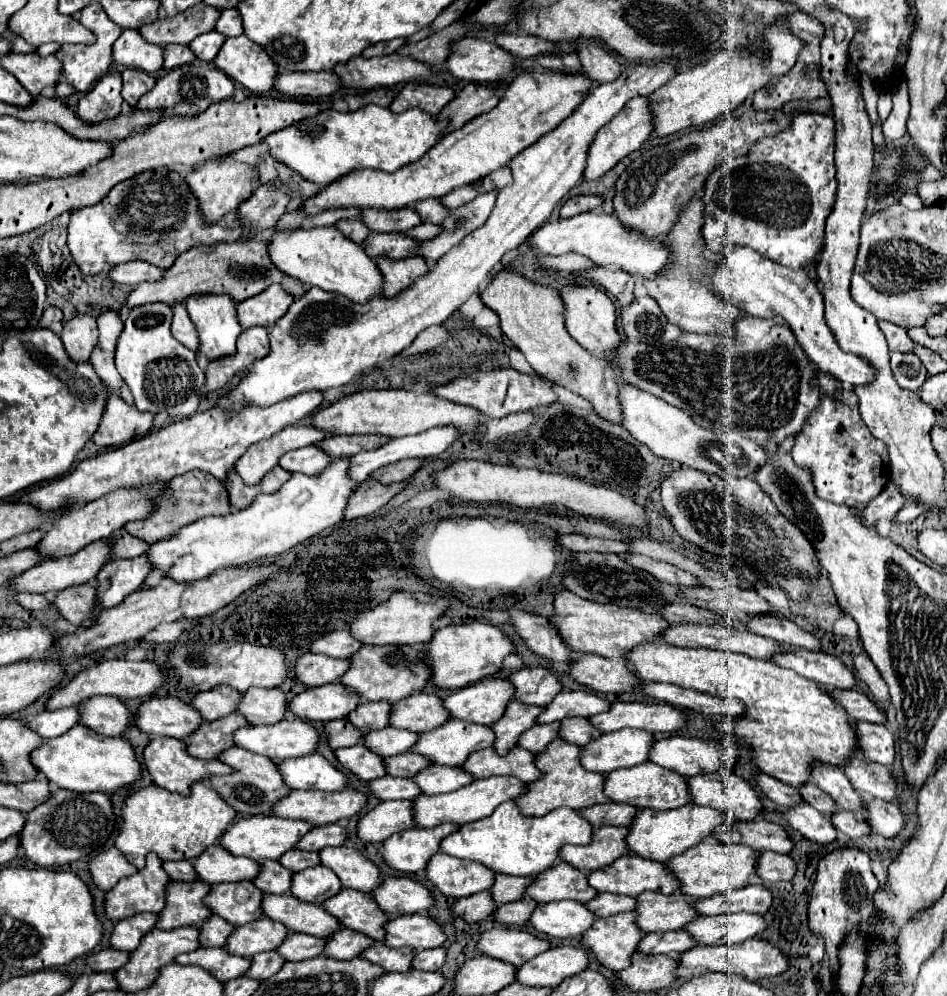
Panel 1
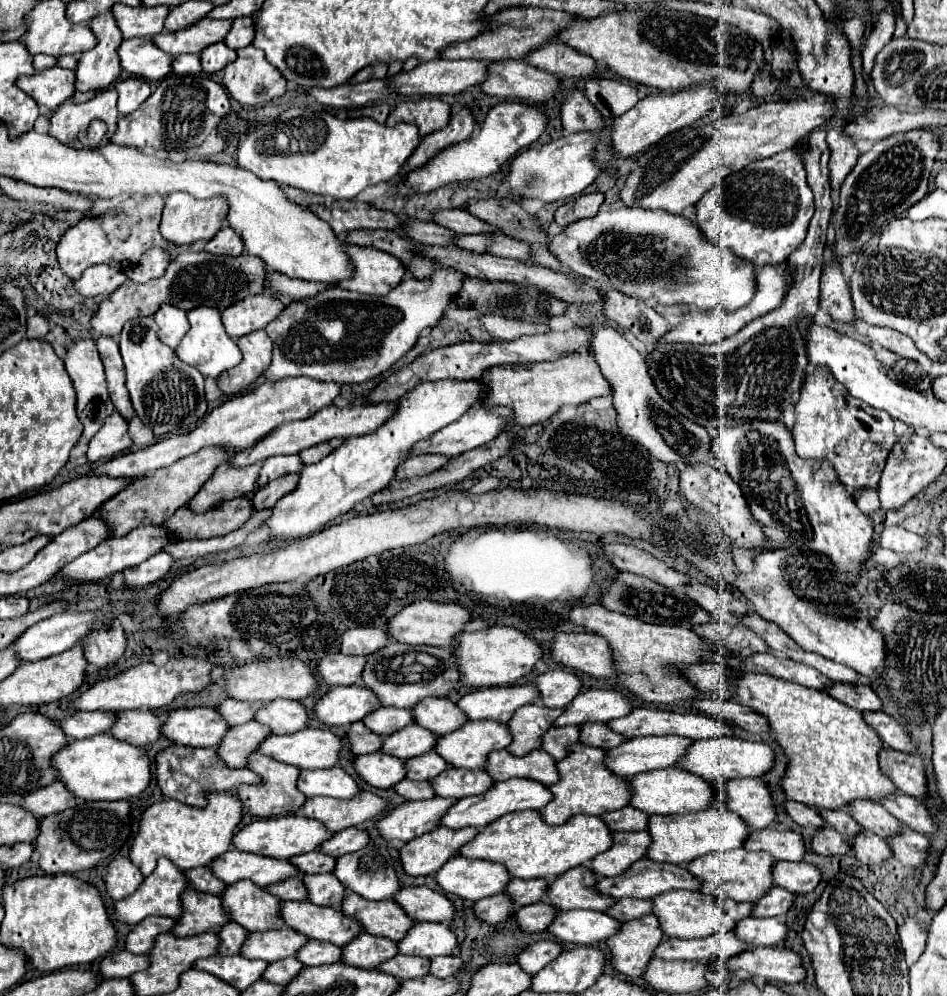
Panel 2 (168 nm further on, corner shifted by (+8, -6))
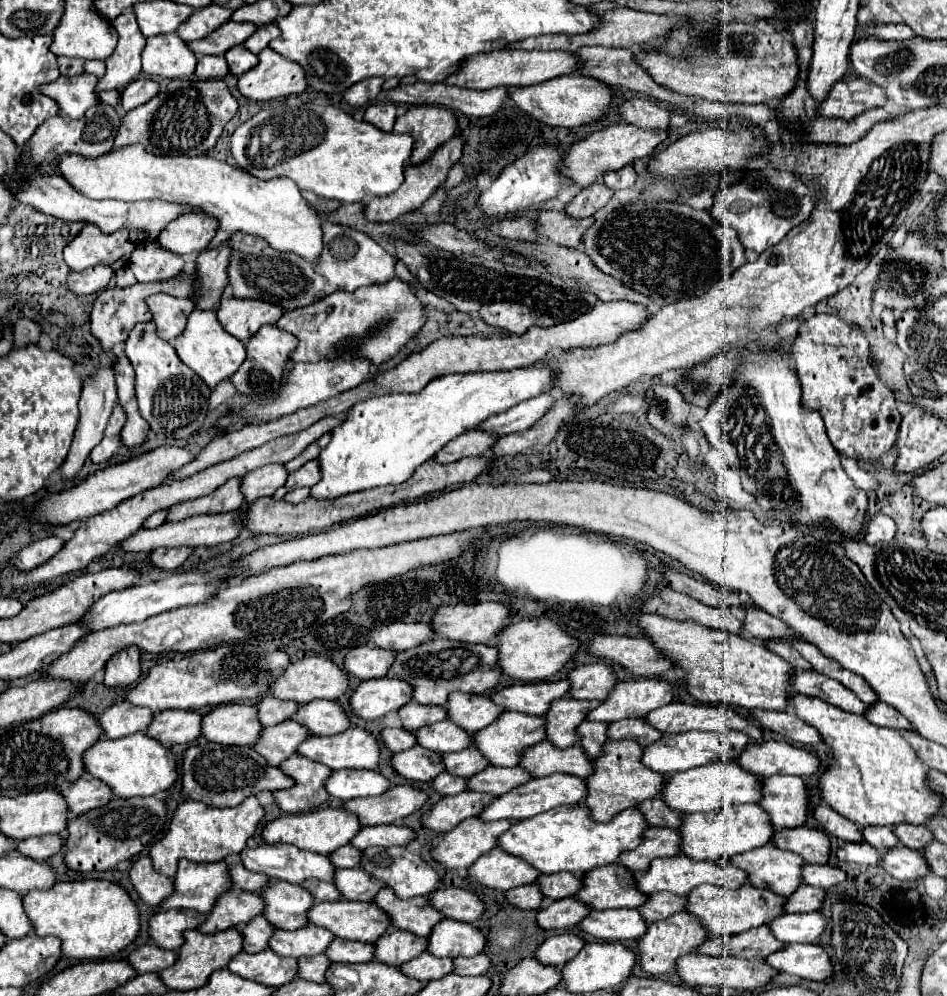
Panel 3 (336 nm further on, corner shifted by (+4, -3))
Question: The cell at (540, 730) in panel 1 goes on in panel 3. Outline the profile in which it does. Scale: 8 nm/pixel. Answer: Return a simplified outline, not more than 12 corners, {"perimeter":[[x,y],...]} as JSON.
{"perimeter":[[608,723],[578,725],[578,743],[588,757],[602,755]]}

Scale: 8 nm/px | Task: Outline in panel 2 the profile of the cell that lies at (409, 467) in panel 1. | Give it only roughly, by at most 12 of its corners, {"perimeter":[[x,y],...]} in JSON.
{"perimeter":[[444,454],[410,456],[396,470],[396,478],[426,476],[440,470]]}

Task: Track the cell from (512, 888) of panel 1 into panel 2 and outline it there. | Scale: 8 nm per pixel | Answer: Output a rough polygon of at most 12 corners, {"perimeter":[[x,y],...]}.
{"perimeter":[[512,878],[508,894],[515,907],[536,904],[546,896],[548,882]]}

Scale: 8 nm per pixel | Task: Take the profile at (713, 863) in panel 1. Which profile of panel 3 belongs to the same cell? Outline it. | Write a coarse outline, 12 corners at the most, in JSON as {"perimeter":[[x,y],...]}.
{"perimeter":[[764,845],[730,863],[776,895],[802,885],[802,857]]}

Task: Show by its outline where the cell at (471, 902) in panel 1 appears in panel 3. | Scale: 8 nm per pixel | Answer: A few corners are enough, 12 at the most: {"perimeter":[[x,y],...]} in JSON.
{"perimeter":[[534,883],[506,891],[518,909],[538,909],[542,895]]}

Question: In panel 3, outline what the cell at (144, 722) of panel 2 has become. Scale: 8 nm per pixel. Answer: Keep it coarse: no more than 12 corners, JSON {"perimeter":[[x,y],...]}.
{"perimeter":[[160,711],[144,733],[164,747],[200,737],[200,715]]}

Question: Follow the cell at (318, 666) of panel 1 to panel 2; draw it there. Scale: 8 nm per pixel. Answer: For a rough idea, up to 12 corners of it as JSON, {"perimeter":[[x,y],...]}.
{"perimeter":[[336,652],[318,674],[330,686],[360,682],[366,656]]}

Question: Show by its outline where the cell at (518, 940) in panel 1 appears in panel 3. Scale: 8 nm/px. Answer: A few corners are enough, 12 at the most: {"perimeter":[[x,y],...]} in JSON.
{"perimeter":[[574,933],[548,937],[536,951],[542,965],[562,967],[584,941]]}

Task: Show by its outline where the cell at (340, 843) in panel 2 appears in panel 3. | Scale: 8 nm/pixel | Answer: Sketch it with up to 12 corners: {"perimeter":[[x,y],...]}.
{"perimeter":[[398,825],[362,827],[350,841],[370,845],[408,845],[414,833]]}

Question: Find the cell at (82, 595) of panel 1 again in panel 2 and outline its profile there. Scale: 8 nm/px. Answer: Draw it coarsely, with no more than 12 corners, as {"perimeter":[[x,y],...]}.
{"perimeter":[[120,622],[88,634],[86,660],[100,670],[126,650]]}

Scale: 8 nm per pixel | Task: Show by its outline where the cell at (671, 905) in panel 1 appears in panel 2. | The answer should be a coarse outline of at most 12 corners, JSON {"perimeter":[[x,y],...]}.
{"perimeter":[[670,890],[654,914],[670,938],[726,934],[750,902]]}

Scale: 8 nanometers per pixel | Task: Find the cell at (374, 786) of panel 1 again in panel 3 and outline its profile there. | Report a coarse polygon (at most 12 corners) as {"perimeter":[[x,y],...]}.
{"perimeter":[[440,773],[430,787],[440,795],[466,791],[466,779]]}

